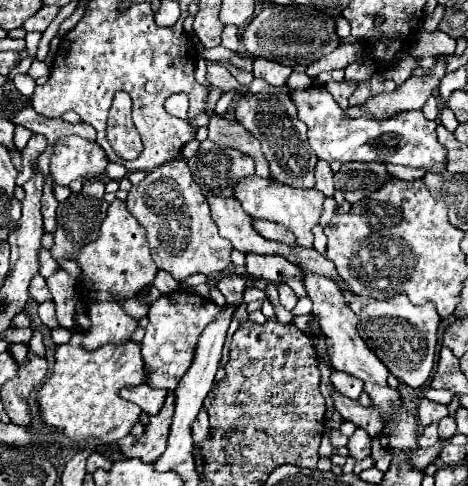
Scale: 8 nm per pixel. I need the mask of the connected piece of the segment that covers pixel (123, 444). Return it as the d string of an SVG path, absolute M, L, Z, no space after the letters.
M169 391L163 409L157 415L151 415L149 425L145 427L145 437L137 439L129 434L117 441L117 447L125 457L139 457L143 461L157 461L167 447L167 437L171 429L171 417L175 411L175 393Z

